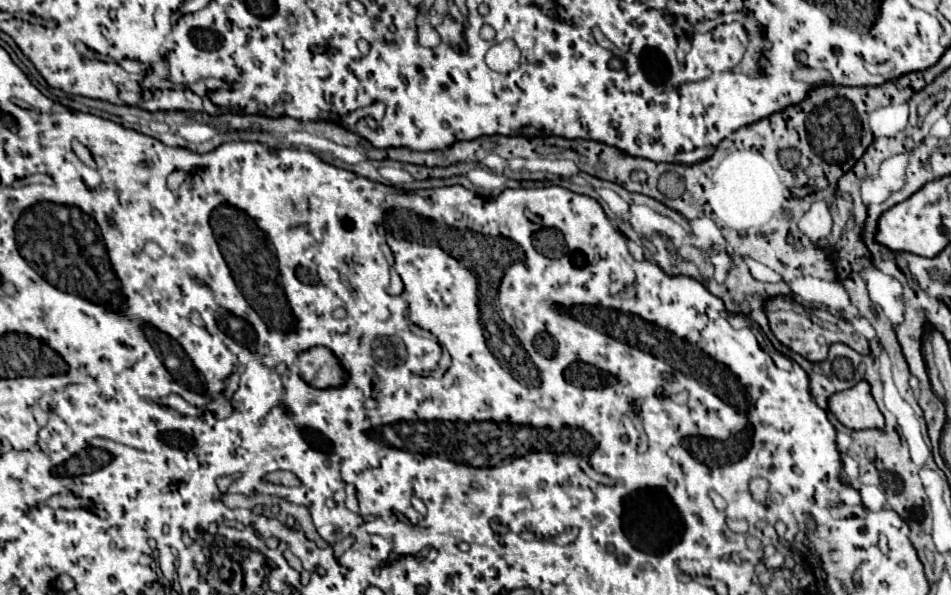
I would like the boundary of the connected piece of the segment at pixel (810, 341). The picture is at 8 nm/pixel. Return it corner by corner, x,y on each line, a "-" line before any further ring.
776,296
772,300
766,302
764,306
766,310
766,316
768,316
768,322
770,322
770,330
772,334
786,346
790,348
792,352
800,354
802,358
810,360
810,362
822,362
826,360
826,354
828,354
828,348
830,344
834,342
842,342
842,344
848,344
850,348
854,348
856,352
860,354
870,354
870,348
868,348
868,340
858,334
848,322
836,318
832,312
828,310
820,310
820,308
798,308
798,304
792,302
792,298
788,296

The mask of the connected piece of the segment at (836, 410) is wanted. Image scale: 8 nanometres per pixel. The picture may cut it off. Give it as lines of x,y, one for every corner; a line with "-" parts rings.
850,392
844,394
844,398
834,394
828,398
828,408
846,428
884,428
884,416
880,414
870,392

